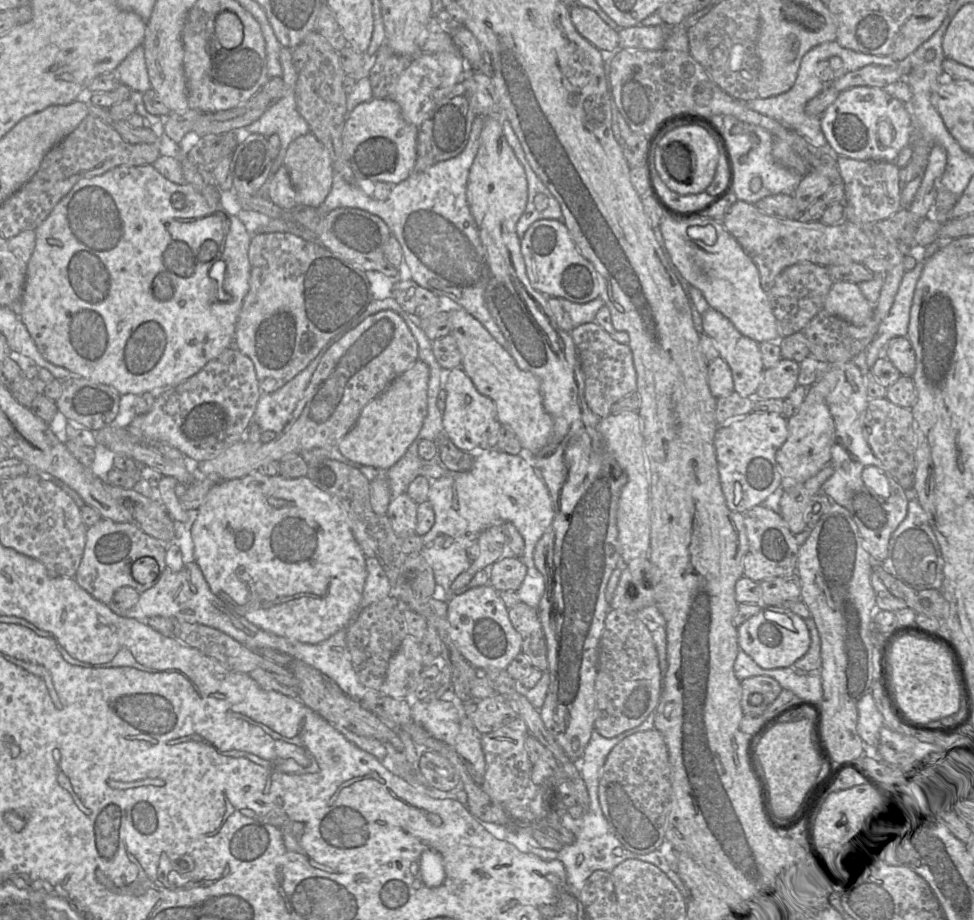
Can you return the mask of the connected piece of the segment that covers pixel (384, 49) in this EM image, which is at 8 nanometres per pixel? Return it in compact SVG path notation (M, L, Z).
M386 43L380 46L368 76L373 97L377 99L390 98L400 76L411 61L412 58L396 53Z

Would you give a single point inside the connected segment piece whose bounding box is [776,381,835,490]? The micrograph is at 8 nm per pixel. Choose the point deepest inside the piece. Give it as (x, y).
(807, 449)

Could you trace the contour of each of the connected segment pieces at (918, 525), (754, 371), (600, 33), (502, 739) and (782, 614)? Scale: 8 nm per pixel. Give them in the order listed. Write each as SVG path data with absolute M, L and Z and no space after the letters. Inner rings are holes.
M917 498L909 500L907 515L890 538L888 555L882 562L882 568L915 590L941 590L943 555L928 517Z
M711 307L702 314L702 326L703 333L713 340L719 356L731 369L734 391L742 397L756 398L765 370L759 343L742 335L728 318Z
M576 4L570 8L570 18L577 32L600 51L616 52L620 48L618 32L591 8Z
M517 717L503 727L481 736L486 762L482 788L497 804L504 805L511 800L521 799L531 782L532 764L525 747L529 735L525 722Z
M766 606L738 627L738 644L761 668L792 667L810 647L810 633L805 620L783 606Z

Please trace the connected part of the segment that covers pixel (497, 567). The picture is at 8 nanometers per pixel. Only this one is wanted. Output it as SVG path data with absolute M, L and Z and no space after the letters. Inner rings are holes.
M506 553L493 564L489 584L498 592L517 591L527 573L522 560L511 553Z

